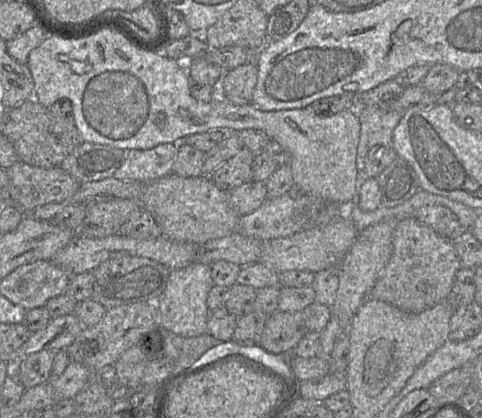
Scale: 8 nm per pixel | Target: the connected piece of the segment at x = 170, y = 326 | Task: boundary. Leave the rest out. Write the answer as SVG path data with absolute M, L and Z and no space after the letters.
M195 261L182 269L171 270L167 285L157 300L159 325L183 337L194 337L205 333L210 312L207 296L213 286L209 264Z

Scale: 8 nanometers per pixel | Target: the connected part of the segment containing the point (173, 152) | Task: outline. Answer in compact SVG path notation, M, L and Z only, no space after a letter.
M185 136L151 149L125 151L125 159L113 177L148 183L173 173L178 149L187 143L187 139Z

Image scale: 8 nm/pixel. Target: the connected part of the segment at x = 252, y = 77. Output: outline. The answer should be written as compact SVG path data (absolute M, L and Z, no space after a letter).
M248 62L227 71L224 78L226 100L235 104L251 103L257 77L257 66Z

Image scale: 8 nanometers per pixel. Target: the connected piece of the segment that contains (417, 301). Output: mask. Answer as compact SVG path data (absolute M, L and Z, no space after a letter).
M415 217L406 218L395 225L392 255L377 278L370 297L404 311L419 313L446 301L461 267L459 255L451 240L440 236Z

